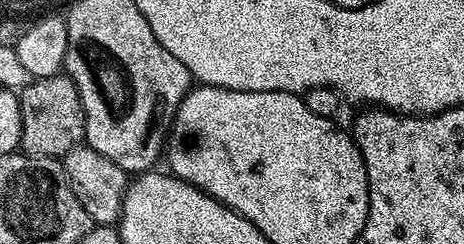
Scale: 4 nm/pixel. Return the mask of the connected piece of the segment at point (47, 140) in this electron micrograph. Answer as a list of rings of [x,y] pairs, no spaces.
[[[62,72],[30,80],[19,91],[23,132],[20,149],[36,158],[64,159],[67,152],[82,145],[85,137],[85,113],[79,100],[79,88]]]

